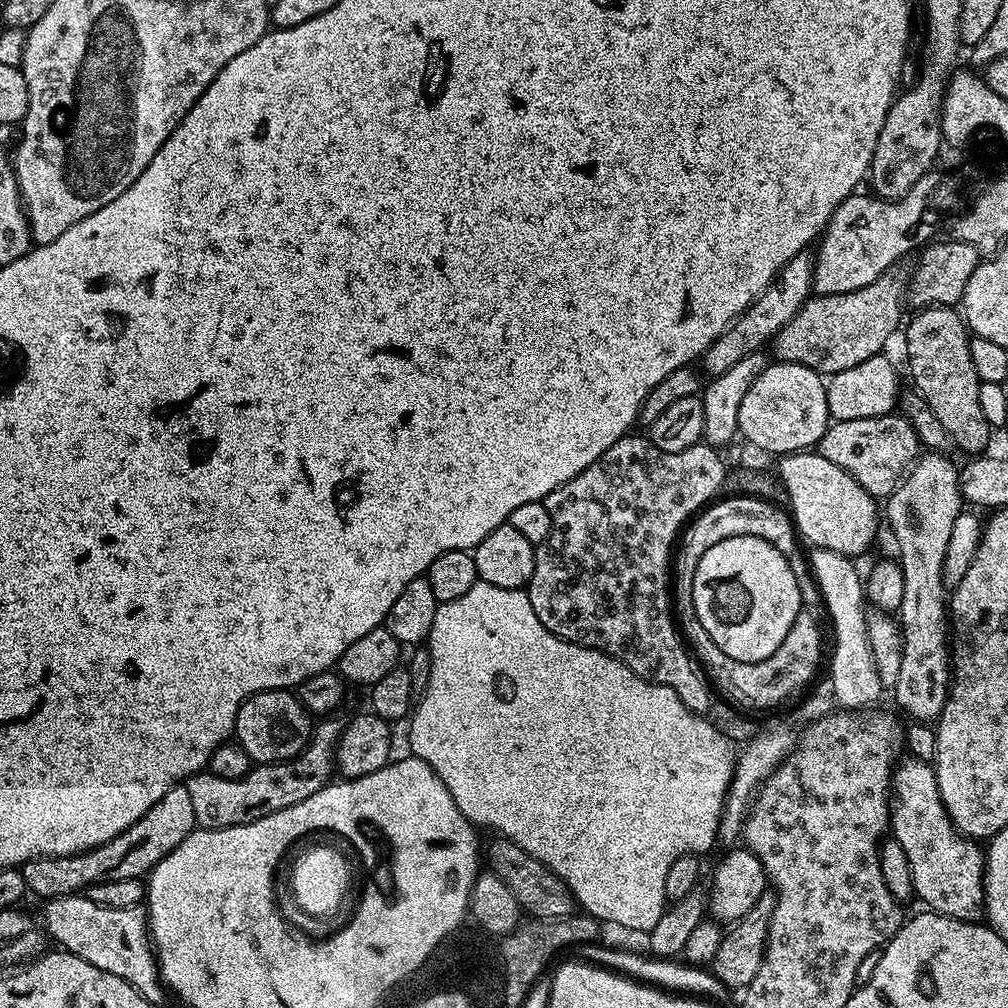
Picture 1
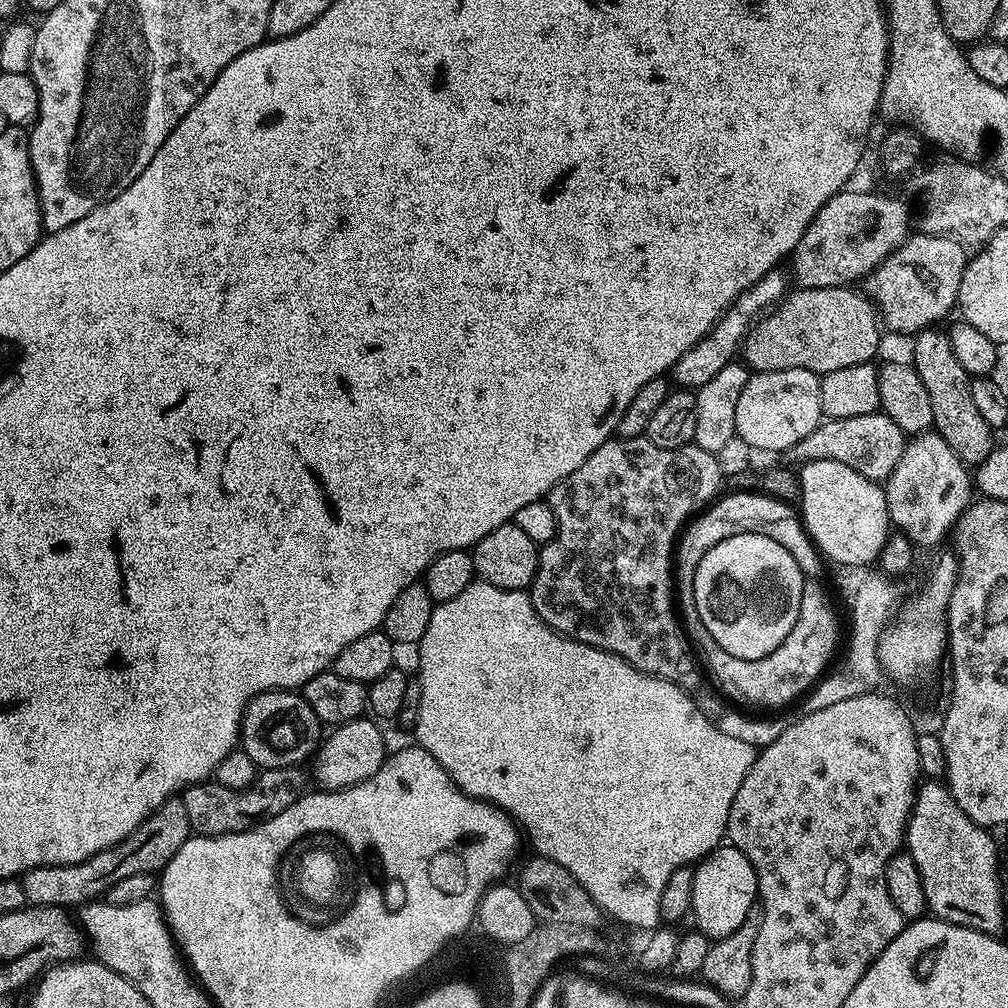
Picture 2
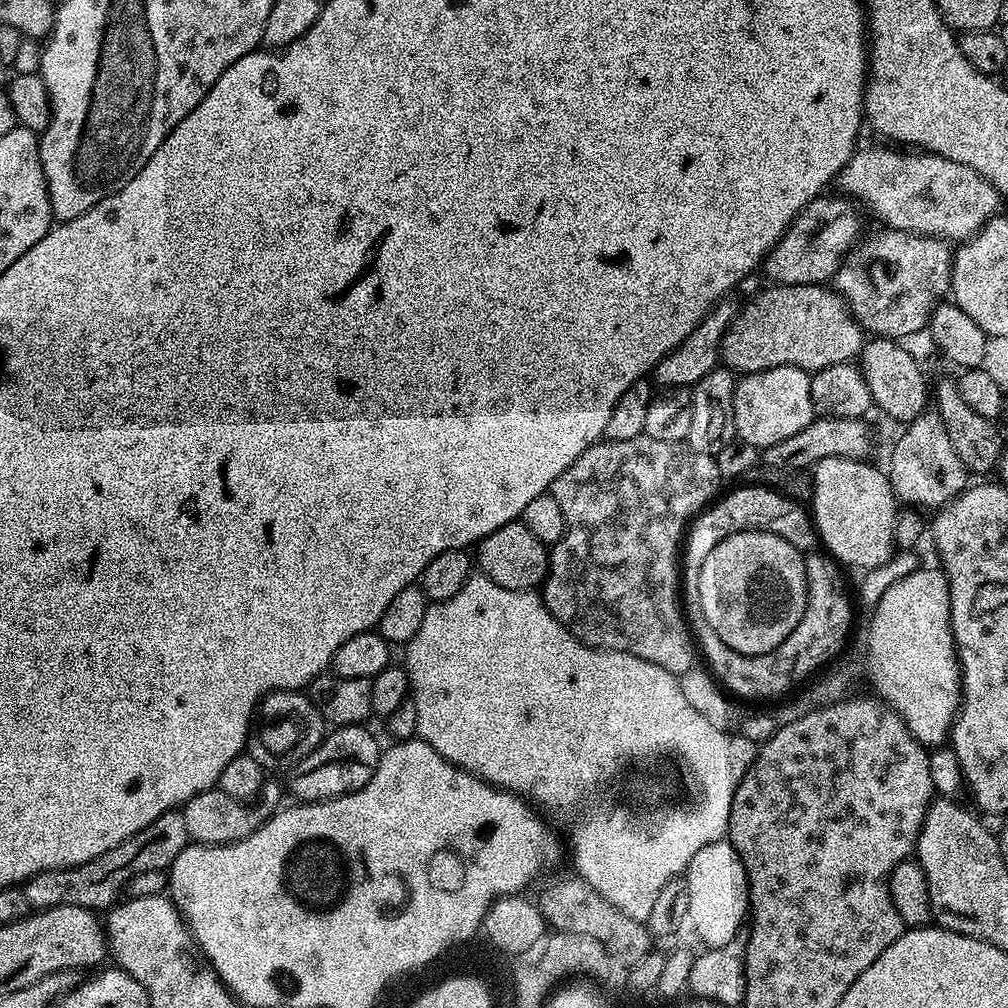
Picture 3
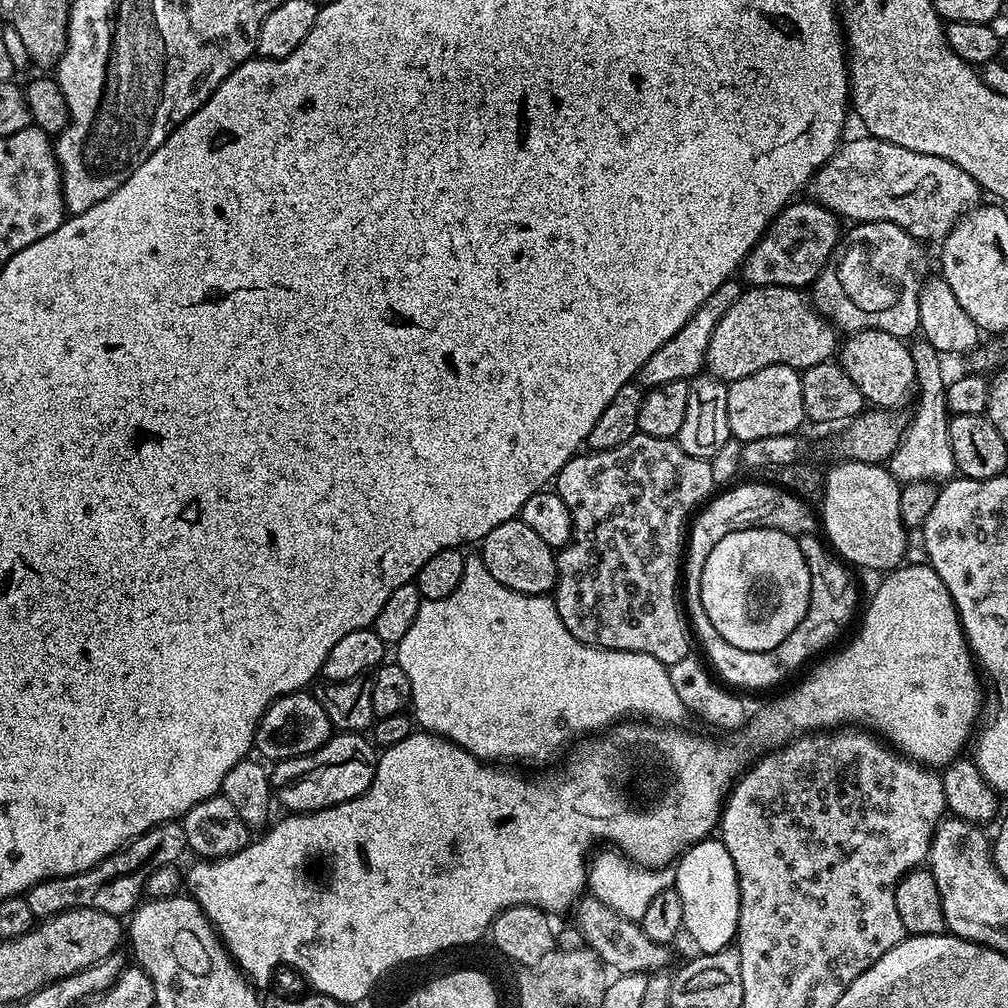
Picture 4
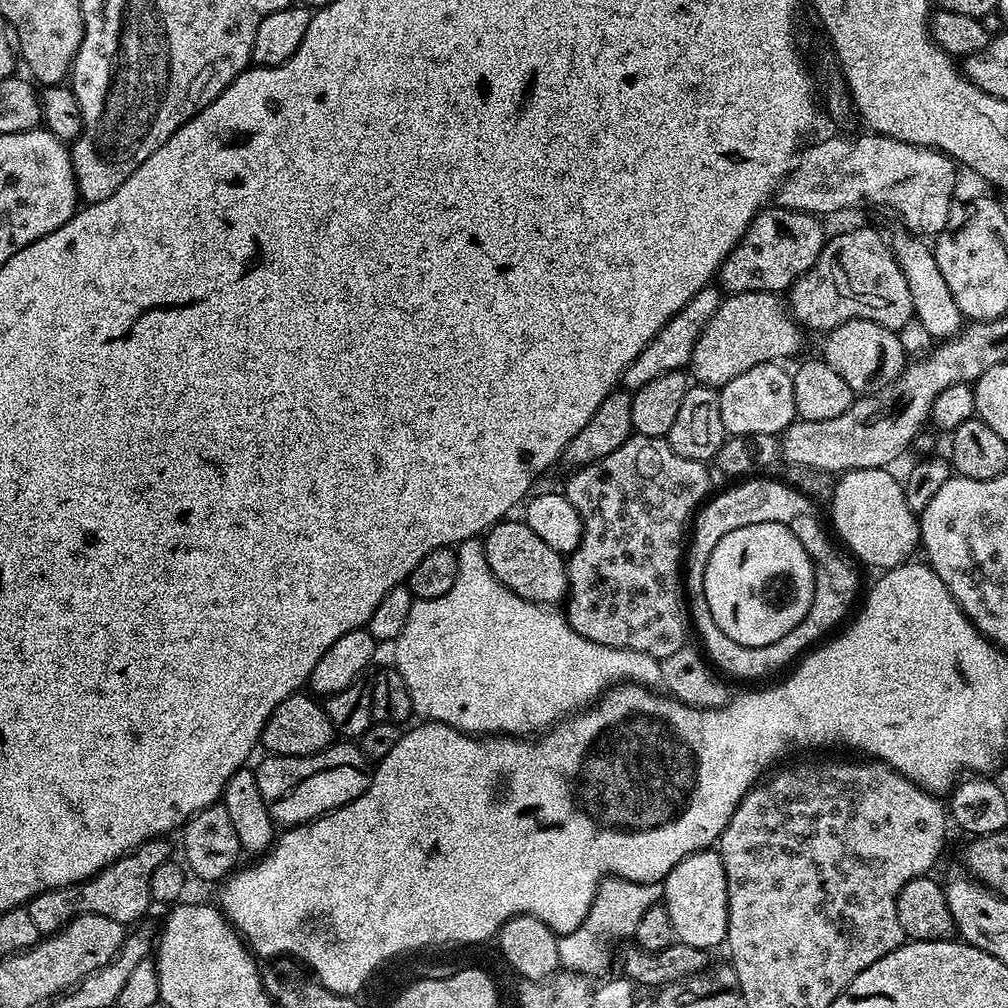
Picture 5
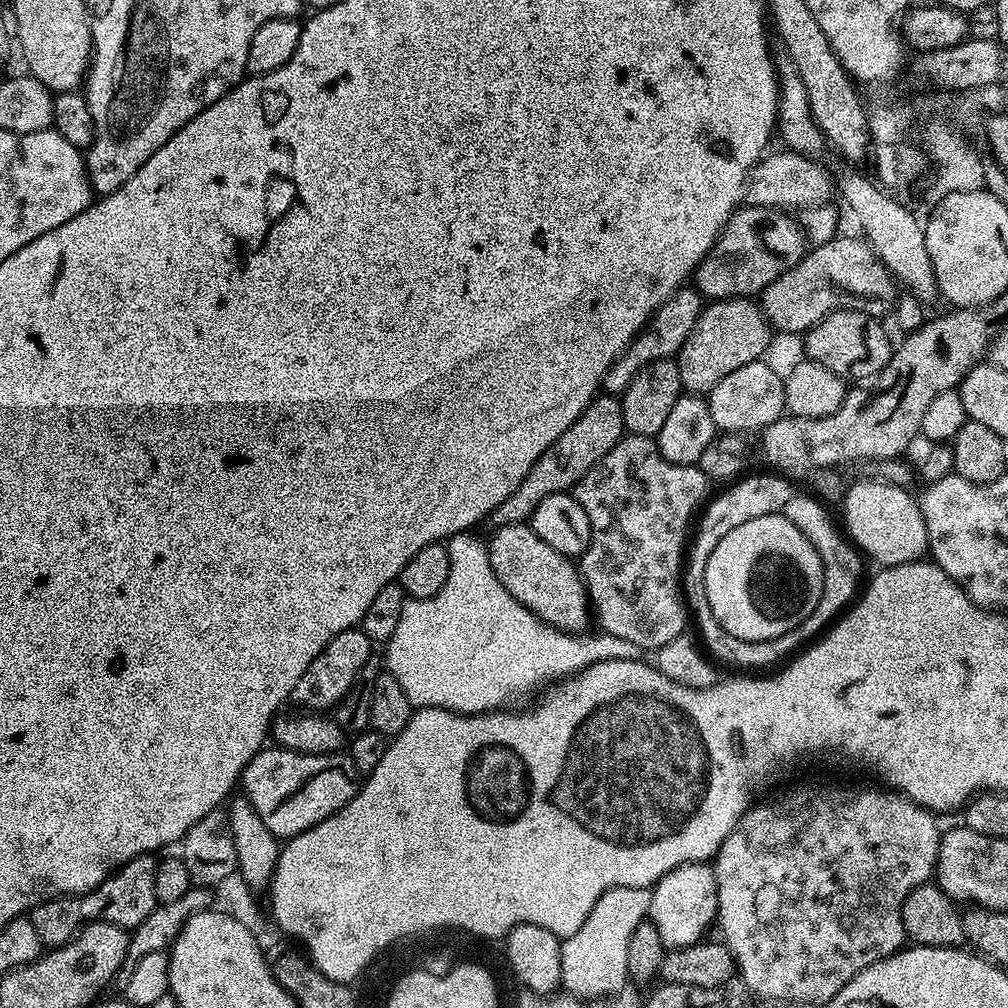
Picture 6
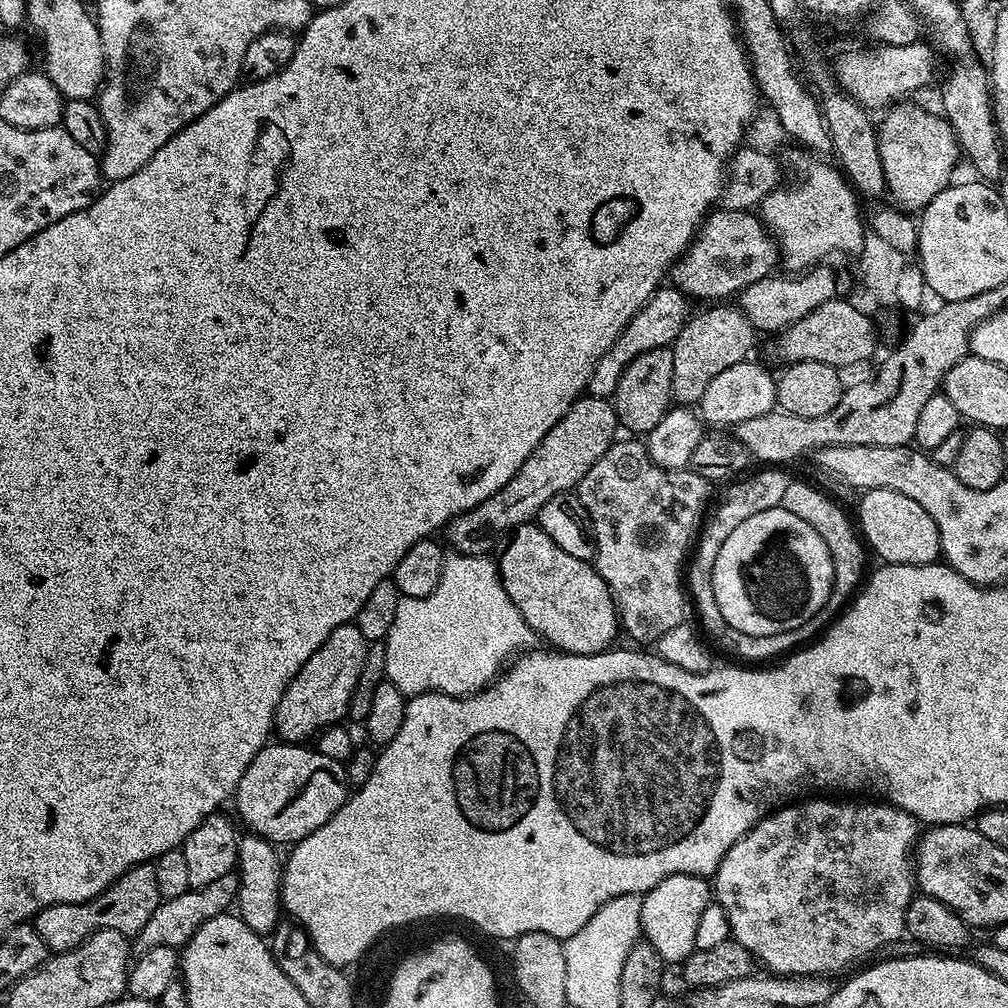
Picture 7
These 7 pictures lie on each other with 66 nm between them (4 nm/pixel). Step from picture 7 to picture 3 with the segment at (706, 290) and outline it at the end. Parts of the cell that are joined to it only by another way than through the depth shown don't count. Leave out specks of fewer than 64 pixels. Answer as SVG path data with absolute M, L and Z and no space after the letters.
M821 194L816 196L807 206L801 210L792 220L792 225L784 232L784 236L772 247L771 252L762 261L762 272L769 276L772 284L822 284L827 285L835 277L840 264L845 256L856 247L861 239L860 212L851 199L843 195L828 196Z

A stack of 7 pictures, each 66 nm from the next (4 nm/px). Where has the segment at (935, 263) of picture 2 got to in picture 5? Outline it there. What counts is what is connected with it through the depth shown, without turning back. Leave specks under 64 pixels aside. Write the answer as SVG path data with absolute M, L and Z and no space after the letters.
M852 228L849 232L838 233L833 240L832 237L825 239L822 254L818 254L818 262L814 262L814 266L810 266L810 270L806 270L806 274L799 276L787 289L786 307L797 324L805 329L813 328L819 334L826 334L842 322L851 320L869 320L878 322L878 326L898 330L914 319L906 274L902 274L898 266L891 243L876 228Z

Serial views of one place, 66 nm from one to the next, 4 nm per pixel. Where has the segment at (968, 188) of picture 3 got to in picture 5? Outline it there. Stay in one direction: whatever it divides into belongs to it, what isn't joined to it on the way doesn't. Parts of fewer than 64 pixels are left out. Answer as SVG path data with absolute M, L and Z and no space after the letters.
M879 134L867 135L860 136L857 140L843 140L840 136L832 136L813 148L805 147L797 155L792 171L780 181L774 193L775 203L782 208L810 212L821 218L827 217L827 212L840 212L843 208L860 208L863 204L873 204L876 208L889 208L890 211L897 212L904 223L901 225L913 234L932 238L945 231L949 227L948 215L952 212L952 191L956 188L957 165L952 157L945 156L934 148L924 148L921 144L907 144Z

